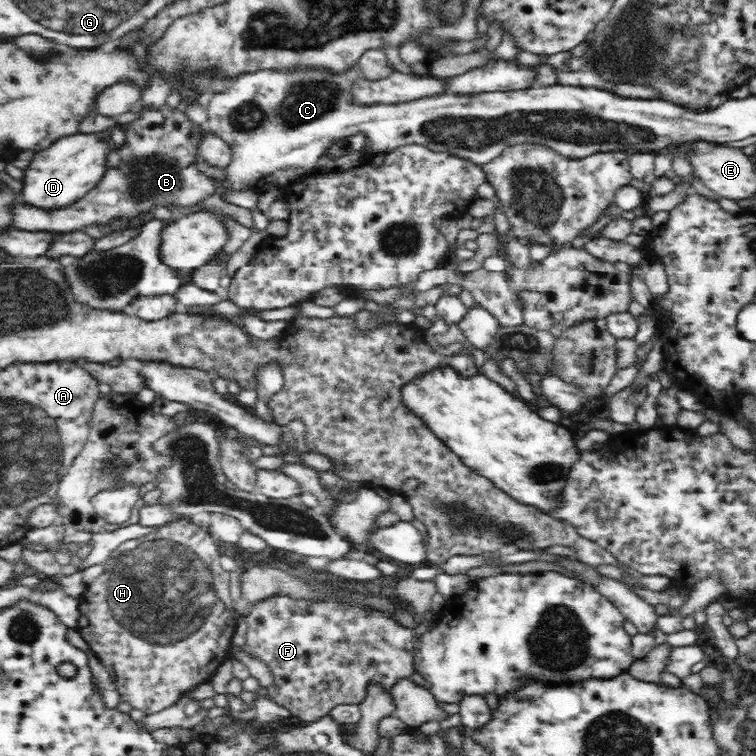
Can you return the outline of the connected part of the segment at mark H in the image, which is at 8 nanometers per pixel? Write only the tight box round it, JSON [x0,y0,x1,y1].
[75,518,237,715]

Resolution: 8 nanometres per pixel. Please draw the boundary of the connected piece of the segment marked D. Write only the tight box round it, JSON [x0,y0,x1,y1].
[19,133,112,209]

